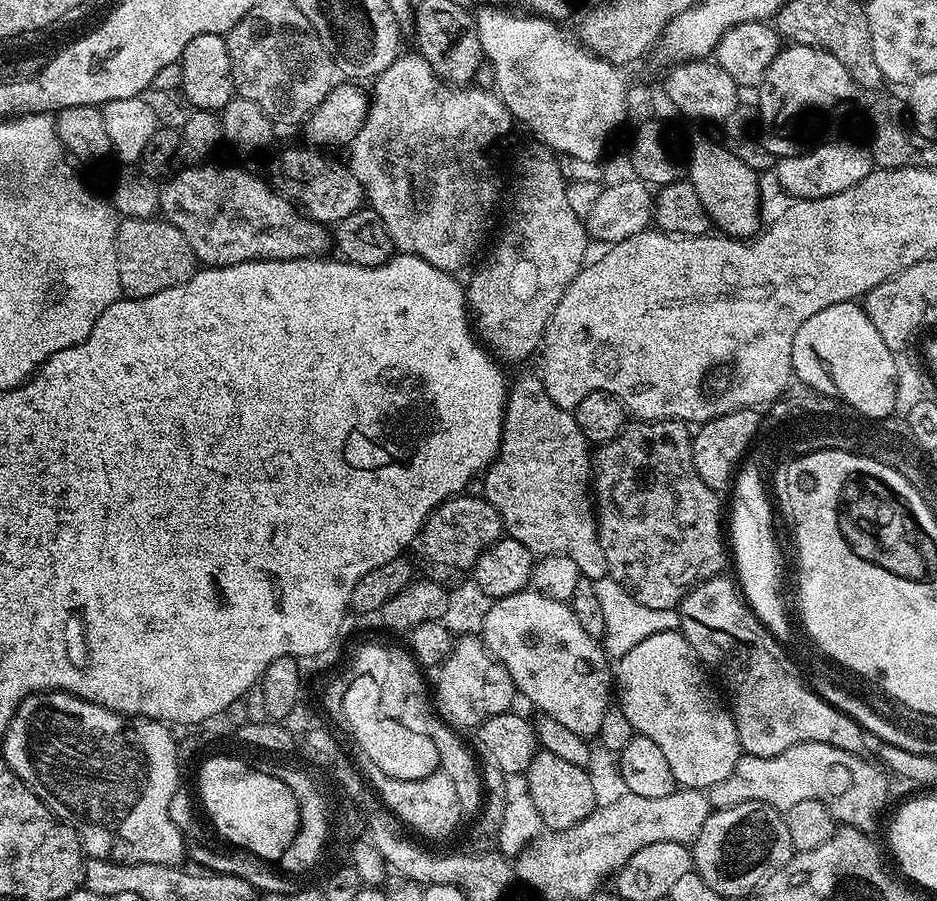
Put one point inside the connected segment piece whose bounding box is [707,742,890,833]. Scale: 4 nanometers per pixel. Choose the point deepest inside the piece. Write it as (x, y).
(855, 790)

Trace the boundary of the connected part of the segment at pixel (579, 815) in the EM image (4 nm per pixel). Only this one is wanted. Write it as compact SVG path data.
M543 750L537 751L530 762L526 773L528 788L526 794L538 809L541 825L545 829L569 828L586 819L598 807L596 788L588 777L588 768L574 766L574 762L566 762L558 758L558 754L550 754Z

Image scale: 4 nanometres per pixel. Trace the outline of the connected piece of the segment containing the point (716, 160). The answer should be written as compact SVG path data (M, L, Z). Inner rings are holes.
M712 140L694 141L688 148L686 179L694 186L698 198L702 198L702 206L708 211L708 217L723 235L738 240L747 240L761 231L761 177L754 170L750 170L746 162L734 158L732 151L725 148L723 143L716 141L715 144Z

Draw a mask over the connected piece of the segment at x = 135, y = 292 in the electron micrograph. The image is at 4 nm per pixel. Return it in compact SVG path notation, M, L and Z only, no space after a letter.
M163 218L121 219L116 234L118 278L121 293L129 300L150 298L162 290L182 286L198 270L198 261L182 230Z

